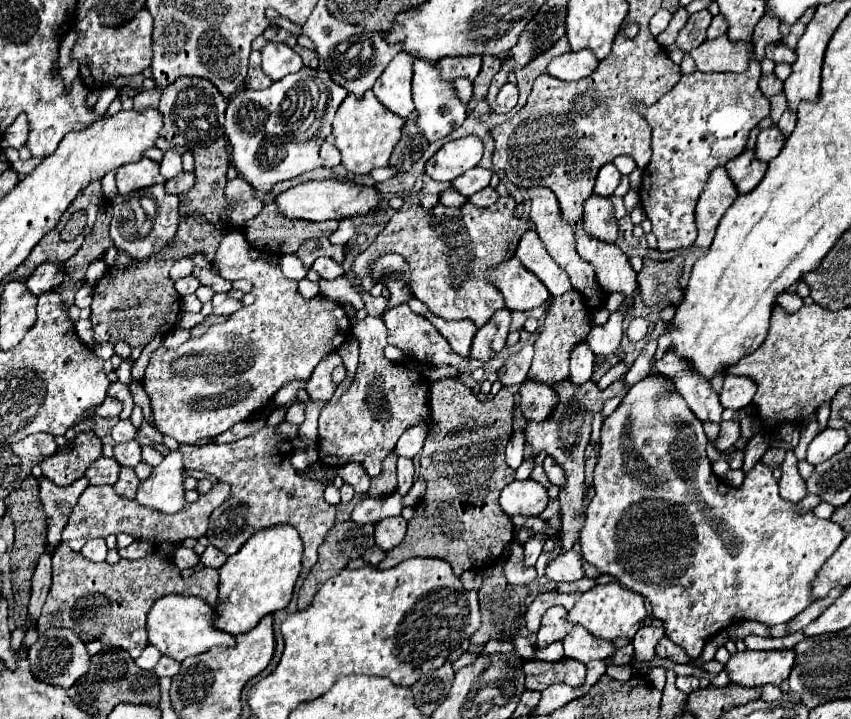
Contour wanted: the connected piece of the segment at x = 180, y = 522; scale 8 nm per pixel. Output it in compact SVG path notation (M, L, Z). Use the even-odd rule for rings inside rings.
M215 483L215 487L201 495L195 503L185 505L183 511L177 511L173 515L165 515L159 513L155 509L137 505L135 499L125 499L119 497L115 493L113 487L93 487L89 485L83 495L79 497L63 533L61 533L61 541L67 543L71 549L81 551L81 547L95 537L107 537L107 535L117 535L117 533L129 533L133 535L137 541L149 541L149 543L179 543L187 537L199 539L205 535L207 531L207 519L211 515L213 509L217 509L223 501L227 501L227 497L231 497L231 487L227 483Z

